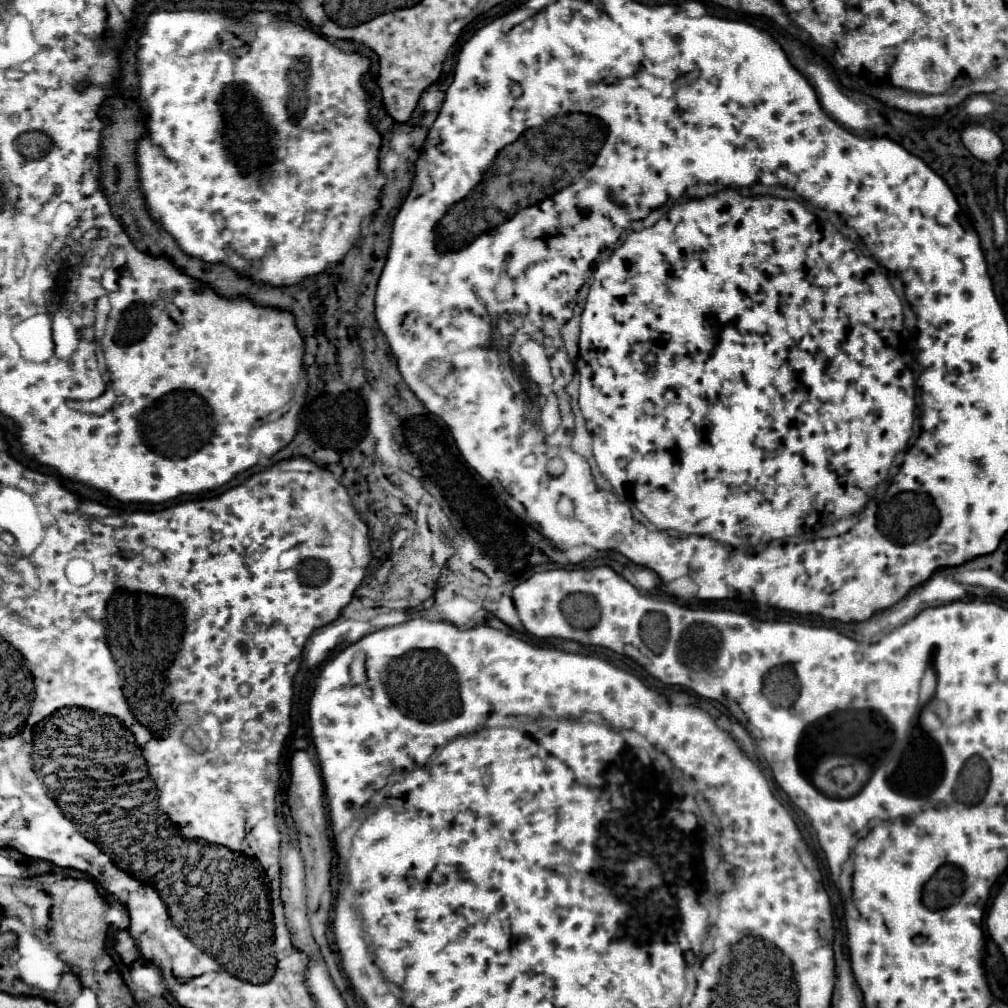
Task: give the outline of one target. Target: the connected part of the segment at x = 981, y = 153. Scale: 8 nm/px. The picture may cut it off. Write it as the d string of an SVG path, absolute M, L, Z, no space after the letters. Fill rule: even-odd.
M970 124L962 132L962 142L972 152L972 156L976 156L982 162L992 162L1004 152L1002 140L990 128L980 124Z

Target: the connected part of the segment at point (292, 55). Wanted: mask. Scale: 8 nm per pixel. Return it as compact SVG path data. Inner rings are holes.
M156 10L152 12L148 18L146 18L146 26L144 26L144 32L138 40L140 44L140 50L138 50L138 74L140 74L140 102L146 110L146 116L148 116L148 128L150 128L150 134L146 138L142 138L138 142L138 152L136 152L136 162L140 166L140 182L142 182L142 192L146 196L146 202L148 202L148 210L150 214L154 216L154 220L158 220L166 232L170 232L176 242L180 244L180 248L190 254L190 256L196 256L196 258L202 258L206 262L224 262L228 264L230 256L236 258L236 254L240 254L242 258L236 258L236 260L244 260L242 264L238 266L230 266L234 270L238 270L240 274L246 274L250 276L252 280L258 280L258 282L268 282L272 286L290 286L290 284L298 284L302 282L304 278L308 276L314 276L314 274L320 274L324 272L326 268L334 266L336 262L340 262L346 252L354 246L354 242L358 242L360 234L362 234L362 226L366 222L366 218L378 208L378 190L374 186L374 180L378 176L378 148L380 148L380 136L378 132L374 130L374 126L370 124L370 114L368 114L368 96L366 92L362 90L362 84L360 84L360 78L362 74L370 68L370 62L358 54L346 54L346 52L340 52L334 44L330 44L326 38L318 36L316 32L308 30L308 28L300 28L292 22L288 22L288 18L284 16L276 16L272 12L254 12L254 14L248 14L244 20L236 22L236 20L228 20L224 18L220 12L214 12L214 10L176 10L176 12L164 12L164 10ZM310 126L318 126L316 130L312 130Z

